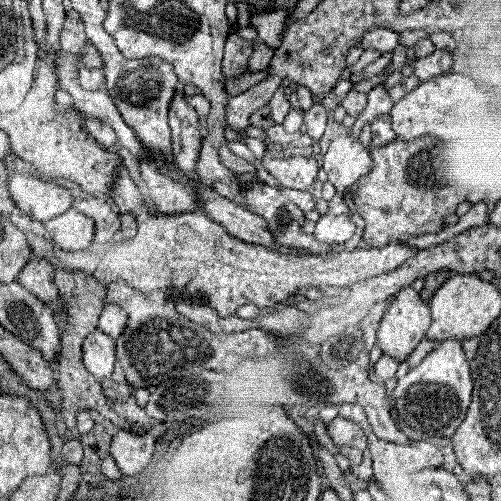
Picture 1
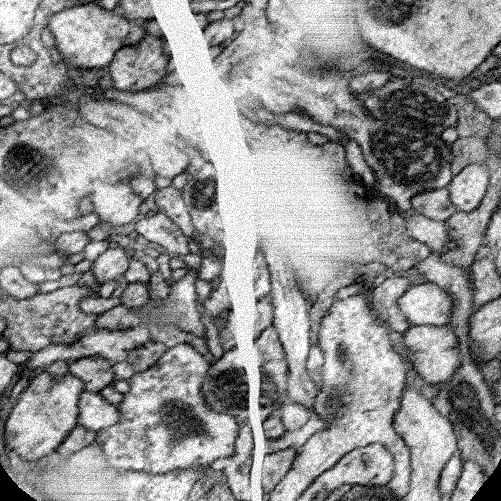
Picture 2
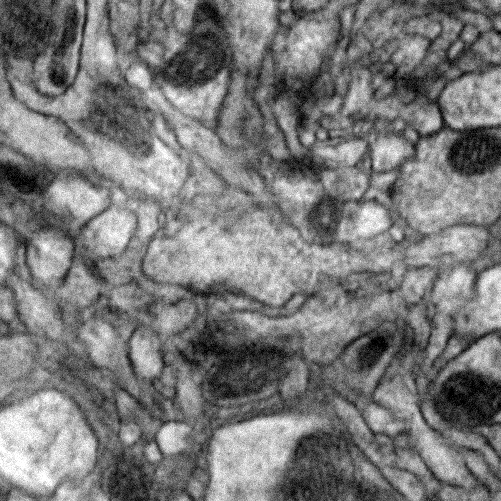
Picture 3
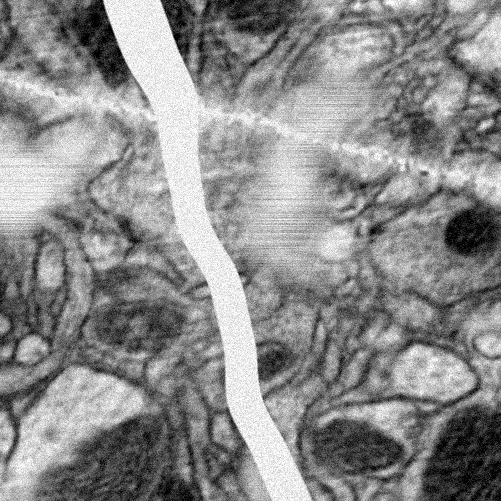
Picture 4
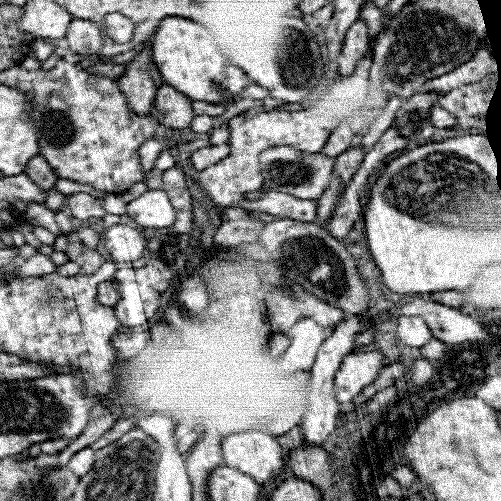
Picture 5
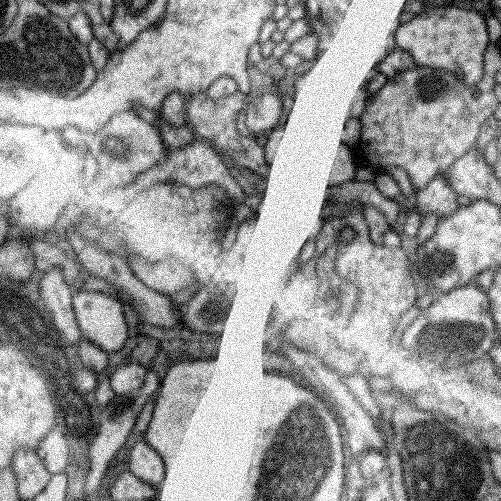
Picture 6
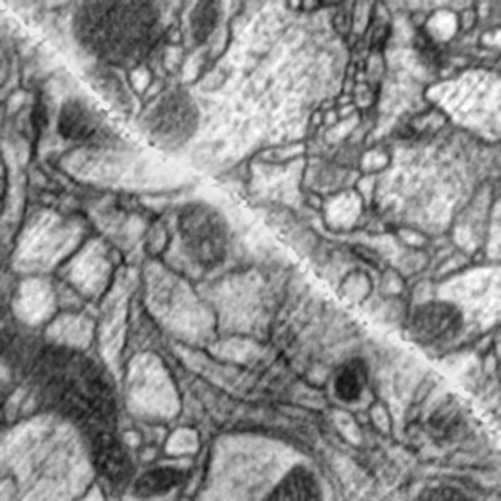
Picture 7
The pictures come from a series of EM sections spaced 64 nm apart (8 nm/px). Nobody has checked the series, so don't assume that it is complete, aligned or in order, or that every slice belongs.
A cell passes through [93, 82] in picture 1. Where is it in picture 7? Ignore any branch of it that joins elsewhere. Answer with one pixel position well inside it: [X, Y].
[141, 79]

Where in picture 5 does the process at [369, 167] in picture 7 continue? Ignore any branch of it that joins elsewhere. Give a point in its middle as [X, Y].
[84, 206]

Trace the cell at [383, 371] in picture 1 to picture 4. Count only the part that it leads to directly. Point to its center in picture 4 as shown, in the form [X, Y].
[361, 360]

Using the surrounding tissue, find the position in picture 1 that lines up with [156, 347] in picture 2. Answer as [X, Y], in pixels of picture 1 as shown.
[233, 68]

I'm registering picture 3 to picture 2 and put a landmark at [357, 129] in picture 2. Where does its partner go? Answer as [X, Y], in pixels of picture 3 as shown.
[270, 330]

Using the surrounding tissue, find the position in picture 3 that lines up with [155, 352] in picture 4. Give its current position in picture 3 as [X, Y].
[283, 379]

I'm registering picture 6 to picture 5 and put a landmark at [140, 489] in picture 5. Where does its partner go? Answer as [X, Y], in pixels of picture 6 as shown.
[37, 76]

